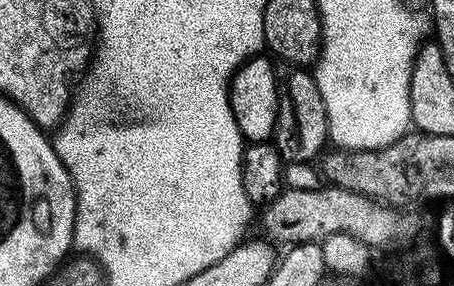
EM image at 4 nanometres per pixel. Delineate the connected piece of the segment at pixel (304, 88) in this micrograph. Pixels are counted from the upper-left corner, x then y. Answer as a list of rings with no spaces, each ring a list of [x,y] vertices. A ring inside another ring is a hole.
[[[294,70],[293,74],[288,77],[286,85],[284,82],[278,92],[274,144],[280,151],[282,160],[288,164],[293,164],[295,162],[312,162],[315,158],[318,158],[326,148],[324,145],[325,141],[328,142],[328,139],[329,120],[317,80],[308,70]]]

